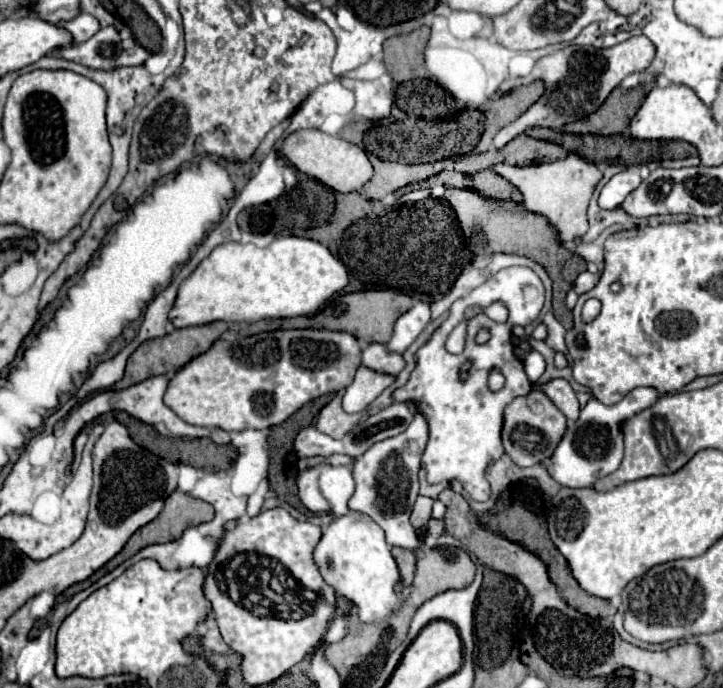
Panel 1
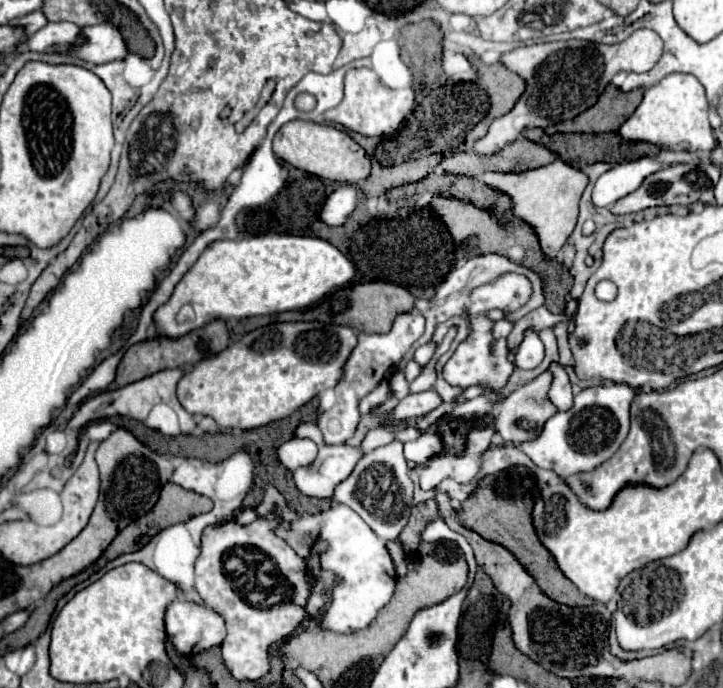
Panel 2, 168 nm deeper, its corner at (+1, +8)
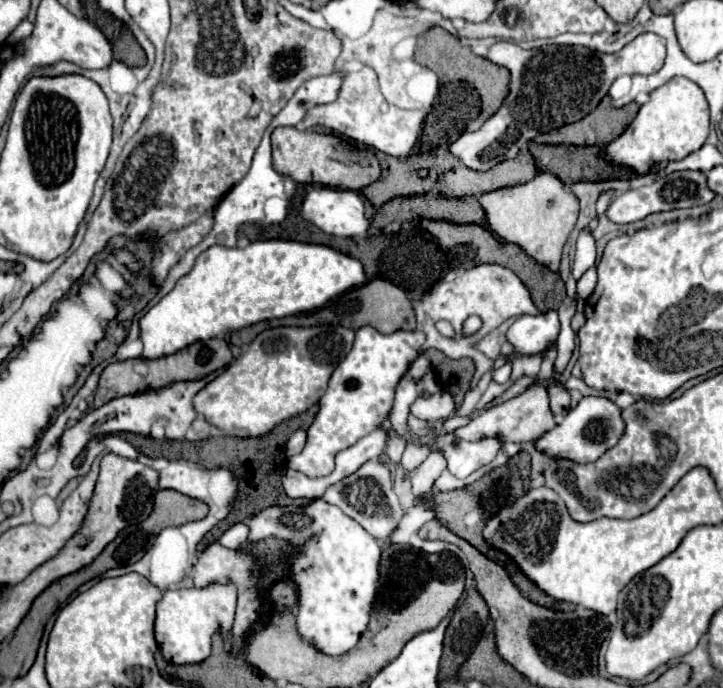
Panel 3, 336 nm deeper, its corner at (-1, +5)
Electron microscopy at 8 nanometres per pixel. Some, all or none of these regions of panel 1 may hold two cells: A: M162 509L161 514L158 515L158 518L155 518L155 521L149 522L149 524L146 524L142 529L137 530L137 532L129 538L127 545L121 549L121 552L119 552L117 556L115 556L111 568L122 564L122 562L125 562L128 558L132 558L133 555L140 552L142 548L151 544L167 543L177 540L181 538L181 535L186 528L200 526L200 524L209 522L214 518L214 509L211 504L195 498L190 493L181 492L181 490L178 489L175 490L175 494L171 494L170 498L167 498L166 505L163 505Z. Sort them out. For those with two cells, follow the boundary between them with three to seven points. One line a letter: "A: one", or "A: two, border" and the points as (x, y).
A: one

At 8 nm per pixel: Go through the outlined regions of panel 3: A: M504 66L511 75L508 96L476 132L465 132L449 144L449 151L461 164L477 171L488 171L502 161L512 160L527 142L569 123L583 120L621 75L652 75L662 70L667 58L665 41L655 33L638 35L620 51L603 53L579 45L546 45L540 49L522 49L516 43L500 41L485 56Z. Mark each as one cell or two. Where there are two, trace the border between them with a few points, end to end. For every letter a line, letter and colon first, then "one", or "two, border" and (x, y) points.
A: one

